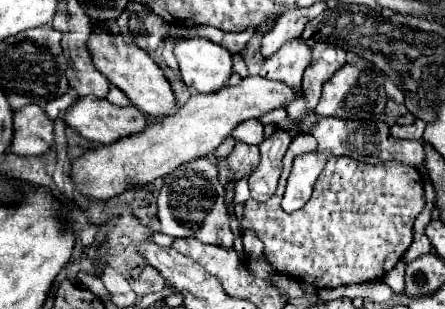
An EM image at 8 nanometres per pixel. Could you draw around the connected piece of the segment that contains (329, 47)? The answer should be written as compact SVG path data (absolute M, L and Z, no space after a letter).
M316 42L312 46L312 62L308 66L308 70L304 72L304 78L302 78L302 98L306 100L306 110L296 118L296 126L288 128L288 134L292 134L292 138L296 134L302 134L302 126L300 122L310 116L310 114L316 114L314 108L320 100L320 92L322 92L322 84L336 72L340 70L342 66L346 64L346 50L344 48L338 48L334 44L326 44L326 42Z

